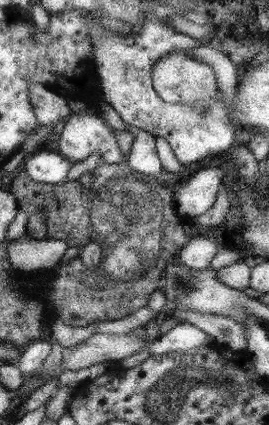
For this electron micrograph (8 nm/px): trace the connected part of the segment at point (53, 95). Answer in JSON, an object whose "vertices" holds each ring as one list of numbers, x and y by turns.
{"vertices":[[40,83,28,86,31,91,31,103,35,107,40,125,52,127,58,121,69,118,73,113,66,102,67,97,58,91]]}

